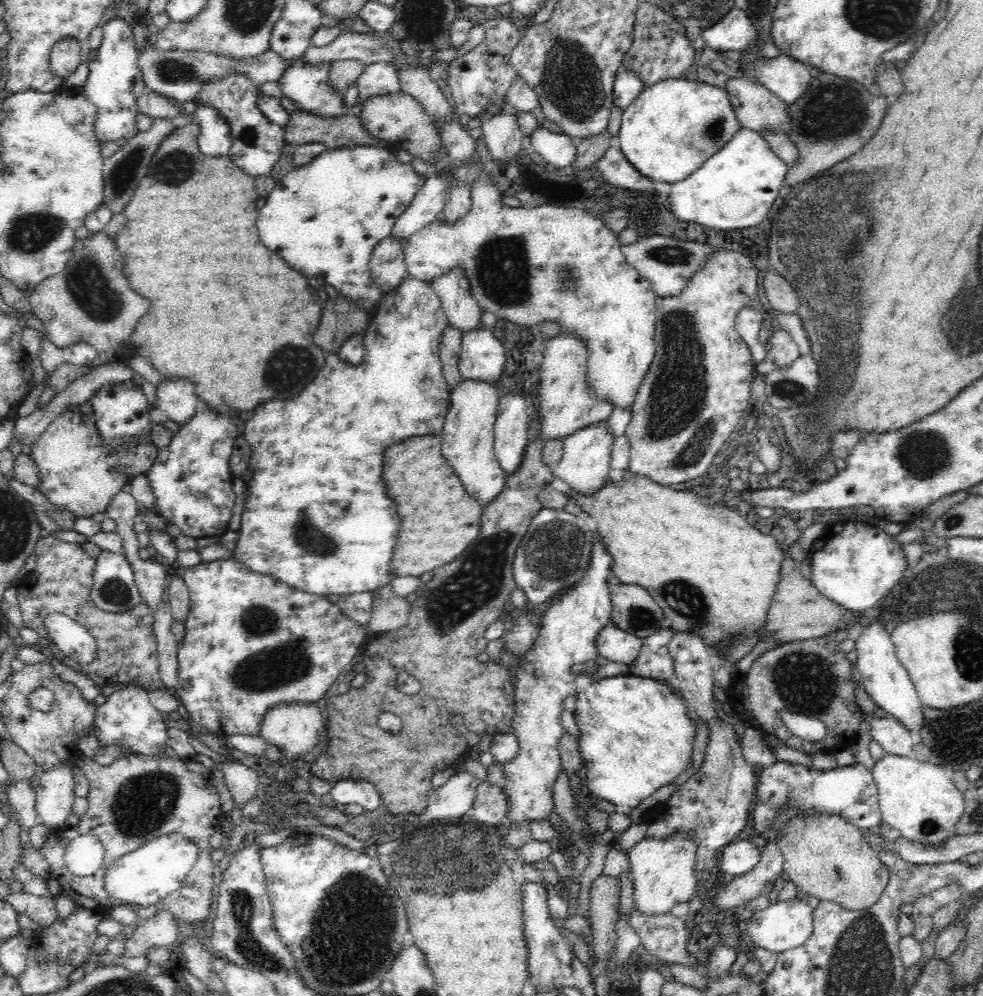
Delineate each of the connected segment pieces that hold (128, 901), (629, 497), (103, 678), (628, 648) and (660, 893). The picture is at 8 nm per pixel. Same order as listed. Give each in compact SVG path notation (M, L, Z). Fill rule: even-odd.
M170 832L149 840L132 852L123 854L104 869L102 880L110 897L130 908L160 904L168 895L178 891L188 870L199 855L199 848L181 833Z
M630 471L626 472L624 477L618 482L614 482L609 478L602 484L602 488L598 488L595 494L580 495L580 492L574 492L571 488L562 487L564 494L568 499L574 499L574 503L580 507L582 512L596 519L596 534L598 539L604 543L606 553L612 557L611 575L618 577L620 583L624 585L638 584L654 599L654 602L663 610L667 625L675 632L695 632L699 634L710 650L715 650L718 644L728 644L730 638L738 640L740 634L746 636L758 628L762 628L764 620L766 620L766 612L772 602L776 584L780 579L781 562L788 553L784 553L782 545L778 543L771 535L760 533L756 528L752 527L744 517L740 517L736 512L732 512L727 507L712 504L708 498L697 496L694 492L688 490L671 489L670 486L664 486L646 479L644 476L632 475Z
M42 535L34 547L38 555L36 568L21 578L16 585L18 602L24 624L35 630L43 643L66 666L85 674L98 686L140 682L148 691L164 687L158 674L157 640L153 629L154 615L143 602L126 610L111 613L100 610L90 600L88 592L93 584L95 560L84 553L81 543L66 543L50 535ZM52 613L60 613L84 626L96 641L96 656L86 666L64 655L49 640L44 619Z
M608 625L596 639L599 656L610 662L621 662L630 667L638 658L642 639L624 632L614 625Z
M676 830L664 838L646 835L626 851L633 878L635 907L640 913L659 916L671 912L673 906L690 901L699 893L695 871L698 847L690 833L689 830Z

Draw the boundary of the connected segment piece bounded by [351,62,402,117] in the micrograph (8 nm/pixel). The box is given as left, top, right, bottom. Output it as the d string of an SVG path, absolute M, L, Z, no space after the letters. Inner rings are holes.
M375 62L364 67L357 80L360 96L352 110L352 115L360 114L360 105L372 96L398 94L402 92L400 77L394 64Z

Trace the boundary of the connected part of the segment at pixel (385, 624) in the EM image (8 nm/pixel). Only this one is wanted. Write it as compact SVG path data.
M392 586L374 589L371 592L373 603L368 626L370 635L395 631L399 633L408 622L411 604L406 598L394 595Z

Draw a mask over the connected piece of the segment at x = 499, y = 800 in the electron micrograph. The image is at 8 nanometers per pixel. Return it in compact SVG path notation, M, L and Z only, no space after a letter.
M480 783L471 810L476 822L499 827L502 830L509 811L509 802L503 791L503 785Z

